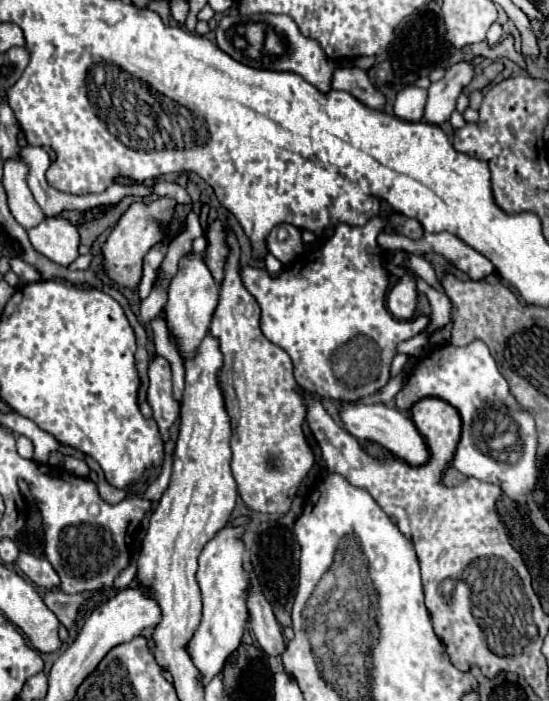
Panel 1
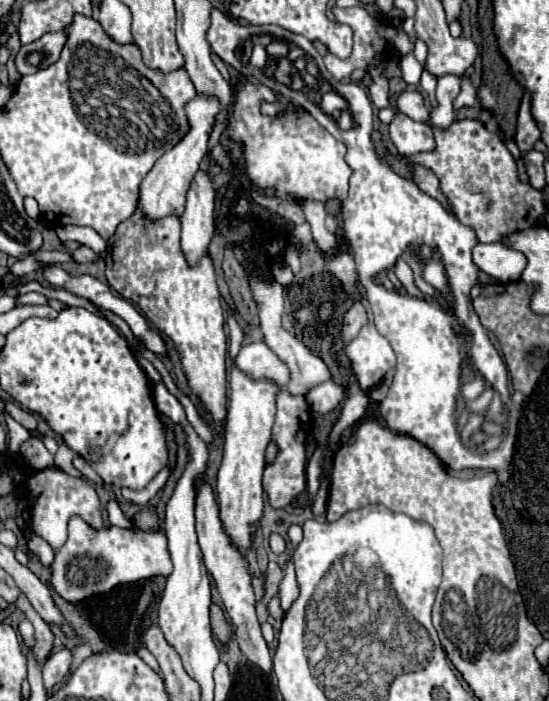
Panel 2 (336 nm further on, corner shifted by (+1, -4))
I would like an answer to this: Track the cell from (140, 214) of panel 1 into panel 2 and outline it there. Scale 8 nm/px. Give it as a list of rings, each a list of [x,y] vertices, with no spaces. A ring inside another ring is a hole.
[[[198,93],[194,99],[186,103],[184,111],[188,117],[188,127],[190,127],[188,133],[156,161],[156,165],[152,167],[152,171],[146,175],[146,179],[140,185],[140,207],[148,219],[160,219],[172,213],[180,215],[184,211],[184,197],[186,197],[188,185],[208,153],[208,139],[216,121],[214,115],[220,113],[220,101],[214,95]]]

